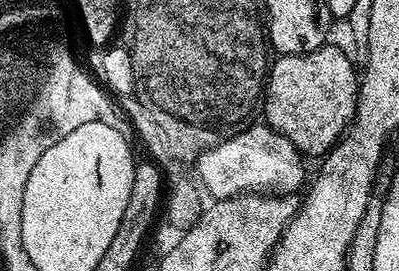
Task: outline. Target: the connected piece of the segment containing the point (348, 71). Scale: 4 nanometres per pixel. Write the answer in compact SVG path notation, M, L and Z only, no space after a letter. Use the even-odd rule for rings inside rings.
M332 45L320 47L306 55L283 55L274 58L267 72L267 86L263 92L264 122L283 137L287 137L287 141L291 141L291 145L295 145L306 156L324 156L344 135L345 128L353 122L353 114L357 112L359 75L358 72L353 72L353 67L354 60Z

